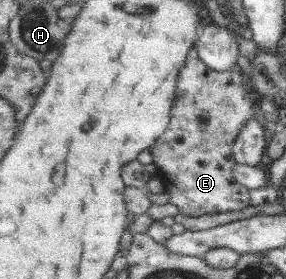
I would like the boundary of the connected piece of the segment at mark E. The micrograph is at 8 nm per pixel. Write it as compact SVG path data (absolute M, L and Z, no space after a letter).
M196 45L190 49L185 65L177 78L177 97L172 108L172 120L165 133L149 148L153 163L162 171L161 177L171 194L170 202L190 219L205 213L239 211L252 205L252 190L233 177L236 167L234 145L246 123L255 116L253 92L239 69L217 71L211 69L198 53Z

